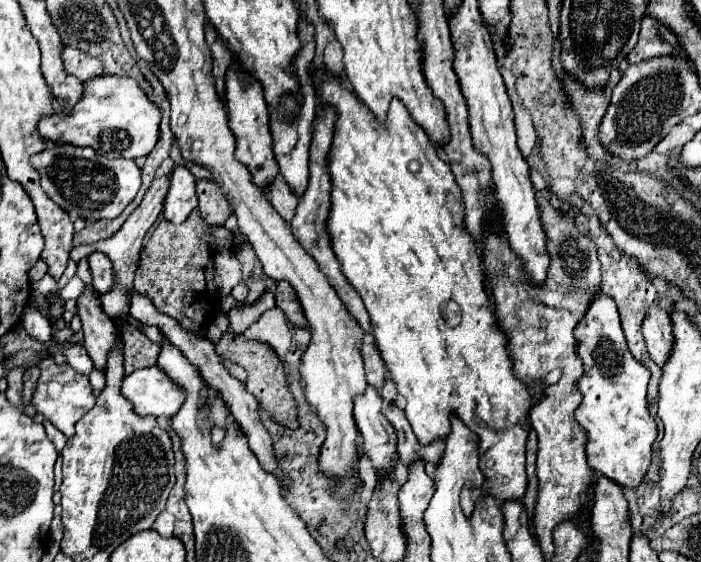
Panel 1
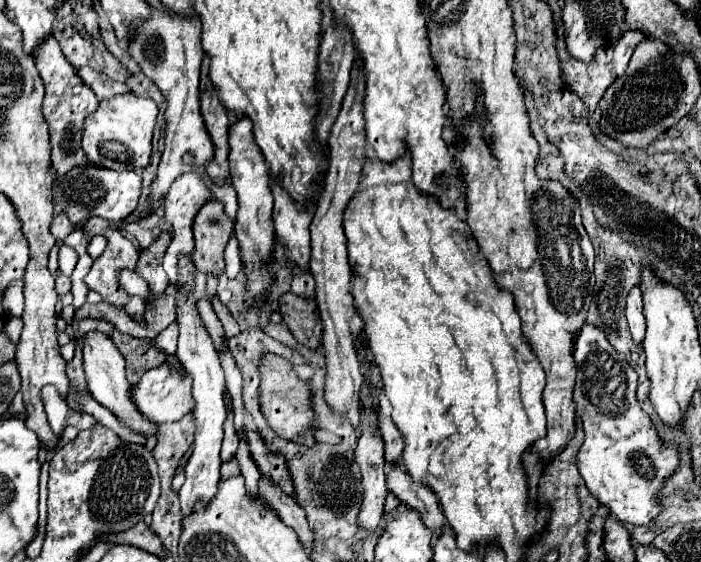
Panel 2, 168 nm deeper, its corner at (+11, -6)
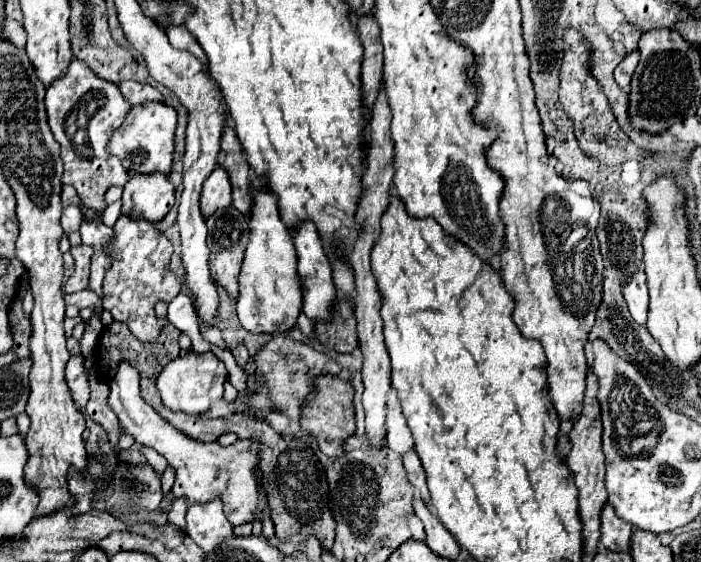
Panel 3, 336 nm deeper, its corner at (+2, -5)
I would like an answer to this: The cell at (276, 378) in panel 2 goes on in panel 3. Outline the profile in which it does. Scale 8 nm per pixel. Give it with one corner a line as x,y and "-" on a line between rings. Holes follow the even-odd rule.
326,375
316,379
316,395
310,399
302,413
302,427
308,429
320,445
320,451
328,457
344,455
344,441
356,433
356,415
354,415
354,387
348,381
342,381
336,375

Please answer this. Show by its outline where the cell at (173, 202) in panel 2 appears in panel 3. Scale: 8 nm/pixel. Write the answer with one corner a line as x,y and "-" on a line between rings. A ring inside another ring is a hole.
218,165
212,171
212,175
204,181
200,209
202,209
202,215
208,217
214,211
218,211
222,207
230,207
230,205
232,205
232,185
230,185
226,169

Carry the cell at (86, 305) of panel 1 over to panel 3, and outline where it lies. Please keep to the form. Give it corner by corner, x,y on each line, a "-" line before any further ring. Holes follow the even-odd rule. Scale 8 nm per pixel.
120,363
118,365
114,381
110,381
108,403
114,409
114,413
118,415
120,425
136,439
136,443
140,443
144,447
150,447
150,449
158,451
162,457
166,457
168,465
174,469
172,493
176,497
184,497
188,501
188,505
208,503
212,499
220,499
222,505
224,505
224,515
230,519
230,523
234,527
242,525
242,523
254,523
254,521
262,523
262,513
268,509
268,505
266,505
266,493
264,493
262,485
258,483
258,479
256,479
256,469
258,469
258,461
260,461
260,443
258,441
254,441
254,439
240,439
240,441
236,441
230,447
222,447
220,443
202,443
202,441
196,441
196,439
184,435
182,431
178,431
176,427
166,423
150,405
144,403
144,399
140,397
138,373
134,373
128,363

